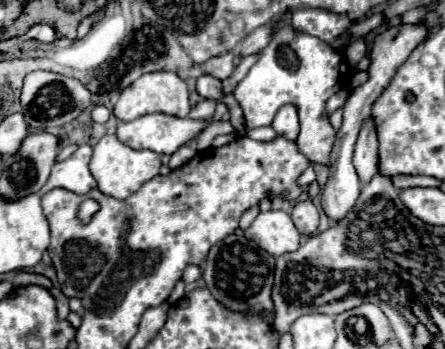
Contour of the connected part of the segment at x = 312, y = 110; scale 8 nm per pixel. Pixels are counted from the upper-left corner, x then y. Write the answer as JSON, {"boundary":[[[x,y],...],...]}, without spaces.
{"boundary":[[[281,19],[271,41],[247,75],[239,81],[233,95],[245,113],[247,129],[271,125],[279,107],[293,103],[299,109],[301,133],[299,133],[299,151],[313,163],[327,163],[331,153],[331,141],[335,141],[335,131],[331,123],[321,115],[325,101],[335,95],[343,83],[349,81],[349,63],[337,49],[331,49],[325,41],[319,41],[313,35],[295,31],[291,19]]]}

